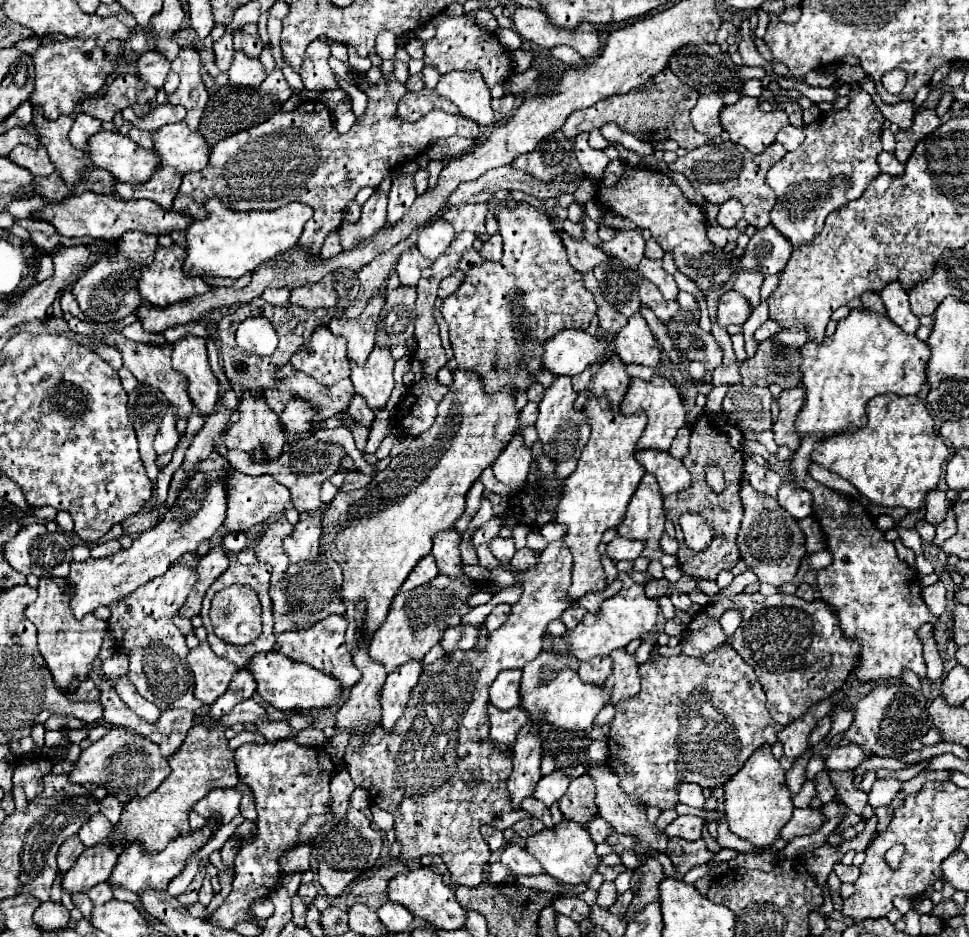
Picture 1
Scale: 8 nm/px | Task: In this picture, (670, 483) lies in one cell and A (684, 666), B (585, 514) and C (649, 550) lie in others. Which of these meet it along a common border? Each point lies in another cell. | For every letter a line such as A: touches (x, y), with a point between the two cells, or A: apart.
A: apart
B: touches (639, 462)
C: touches (656, 482)

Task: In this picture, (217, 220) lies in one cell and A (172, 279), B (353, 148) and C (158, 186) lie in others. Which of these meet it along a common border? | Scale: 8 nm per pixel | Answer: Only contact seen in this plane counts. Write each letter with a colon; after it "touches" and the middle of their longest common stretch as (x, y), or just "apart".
A: touches (182, 267)
B: touches (271, 210)
C: apart

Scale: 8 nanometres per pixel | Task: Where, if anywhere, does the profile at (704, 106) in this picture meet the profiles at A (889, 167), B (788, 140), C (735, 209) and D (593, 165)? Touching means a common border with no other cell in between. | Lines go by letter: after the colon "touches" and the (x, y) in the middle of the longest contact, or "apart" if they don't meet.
A: apart
B: apart
C: apart
D: apart

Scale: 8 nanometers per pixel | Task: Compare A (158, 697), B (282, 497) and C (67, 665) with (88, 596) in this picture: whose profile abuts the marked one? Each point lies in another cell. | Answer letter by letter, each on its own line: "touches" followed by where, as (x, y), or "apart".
A: touches (142, 585)
B: touches (225, 498)
C: touches (70, 607)

